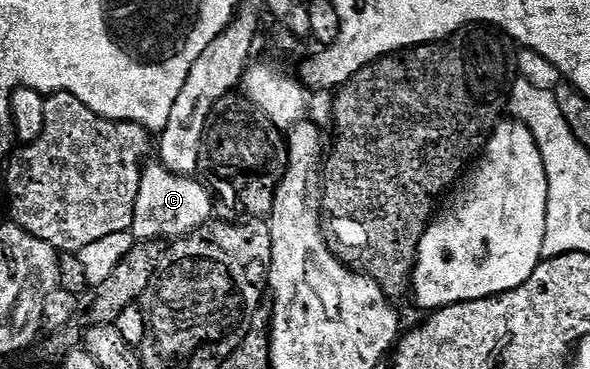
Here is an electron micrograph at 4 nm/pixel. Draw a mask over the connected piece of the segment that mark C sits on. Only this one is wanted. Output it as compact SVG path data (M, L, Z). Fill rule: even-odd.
M160 162L149 164L143 168L133 222L129 229L136 241L174 242L190 236L212 219L213 196L206 184L191 176L175 175Z

